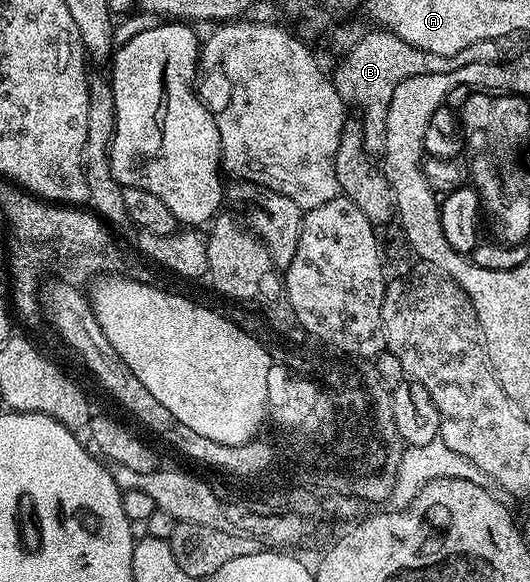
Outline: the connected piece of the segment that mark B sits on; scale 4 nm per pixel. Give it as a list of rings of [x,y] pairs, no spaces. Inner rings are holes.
[[[371,28],[366,31],[364,38],[358,41],[351,52],[338,59],[339,67],[336,68],[335,74],[333,70],[335,90],[348,107],[359,106],[358,113],[361,115],[363,124],[365,148],[371,155],[379,156],[382,155],[387,139],[385,120],[389,112],[389,100],[393,100],[393,88],[401,84],[401,80],[409,80],[409,76],[449,72],[465,64],[498,62],[501,58],[499,46],[498,41],[478,42],[469,44],[469,48],[461,48],[461,52],[453,56],[437,56],[428,50],[413,48],[413,44],[407,44],[405,40],[401,40],[401,36],[389,30]]]

